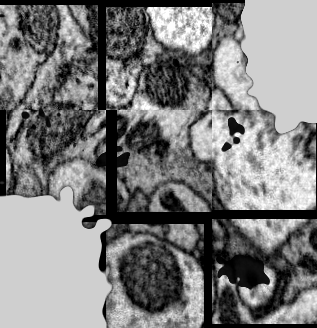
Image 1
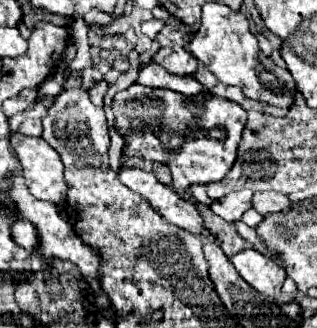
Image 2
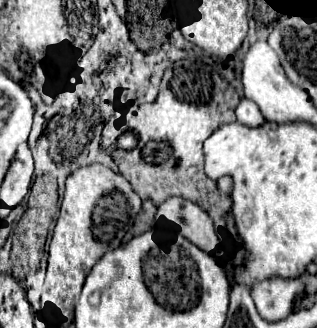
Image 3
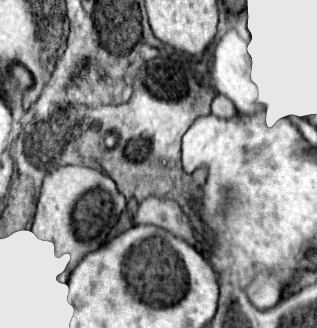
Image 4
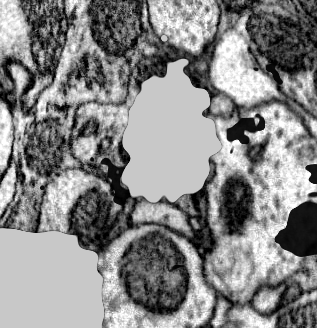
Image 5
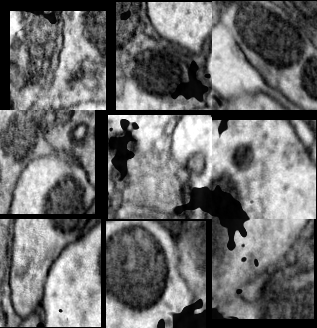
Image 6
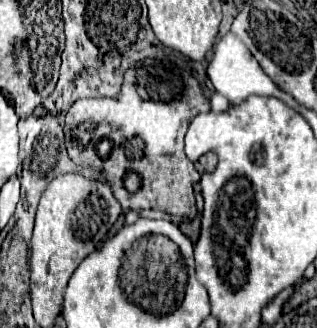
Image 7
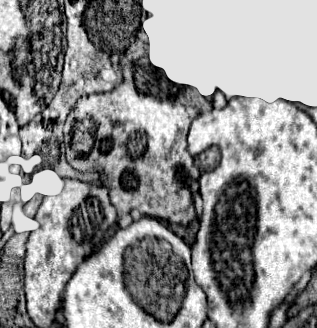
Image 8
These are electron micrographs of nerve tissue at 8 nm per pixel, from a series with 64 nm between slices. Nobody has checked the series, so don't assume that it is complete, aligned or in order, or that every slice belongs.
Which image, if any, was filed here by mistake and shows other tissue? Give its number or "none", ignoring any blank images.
2

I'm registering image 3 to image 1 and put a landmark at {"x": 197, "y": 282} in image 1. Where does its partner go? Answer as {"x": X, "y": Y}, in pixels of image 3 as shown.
{"x": 218, "y": 288}

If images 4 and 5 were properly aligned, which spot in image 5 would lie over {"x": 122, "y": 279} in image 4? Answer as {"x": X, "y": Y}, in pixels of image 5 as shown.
{"x": 124, "y": 279}

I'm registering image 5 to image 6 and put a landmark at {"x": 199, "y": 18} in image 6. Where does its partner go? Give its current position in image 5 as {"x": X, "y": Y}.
{"x": 201, "y": 24}

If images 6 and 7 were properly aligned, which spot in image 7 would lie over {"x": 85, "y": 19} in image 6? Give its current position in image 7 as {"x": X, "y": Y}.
{"x": 87, "y": 17}

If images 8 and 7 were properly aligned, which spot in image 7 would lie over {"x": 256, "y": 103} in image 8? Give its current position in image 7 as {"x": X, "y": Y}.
{"x": 254, "y": 105}

